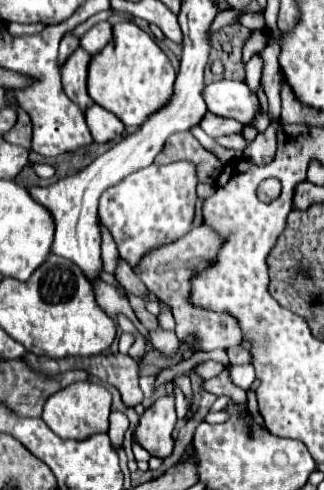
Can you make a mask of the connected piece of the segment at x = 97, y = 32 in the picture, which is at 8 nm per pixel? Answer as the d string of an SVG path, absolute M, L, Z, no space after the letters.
M104 22L104 24L96 24L90 32L86 32L80 38L80 46L90 54L96 56L108 42L112 42L112 24Z

